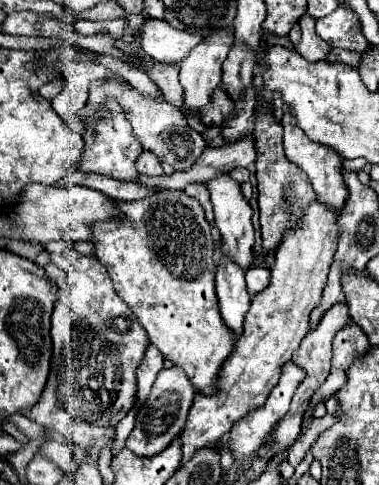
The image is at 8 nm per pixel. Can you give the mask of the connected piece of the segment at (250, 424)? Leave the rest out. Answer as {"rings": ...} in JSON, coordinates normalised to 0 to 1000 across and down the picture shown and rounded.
{"rings":[[[760,744],[760,748],[744,757],[739,786],[734,786],[734,794],[718,802],[718,810],[707,814],[702,831],[697,831],[691,839],[681,839],[681,843],[660,847],[660,852],[654,852],[644,864],[633,864],[628,872],[617,872],[617,885],[607,889],[607,893],[612,893],[607,926],[612,926],[612,942],[617,942],[623,951],[633,951],[644,967],[660,963],[660,955],[665,955],[665,946],[670,946],[681,922],[691,922],[691,913],[697,913],[697,901],[707,901],[712,889],[723,885],[723,876],[760,852],[760,843],[765,843],[765,823],[770,823],[776,806],[786,802],[786,794],[802,786],[802,777],[807,777],[807,773],[802,773],[802,761],[786,757],[776,744]]]}

